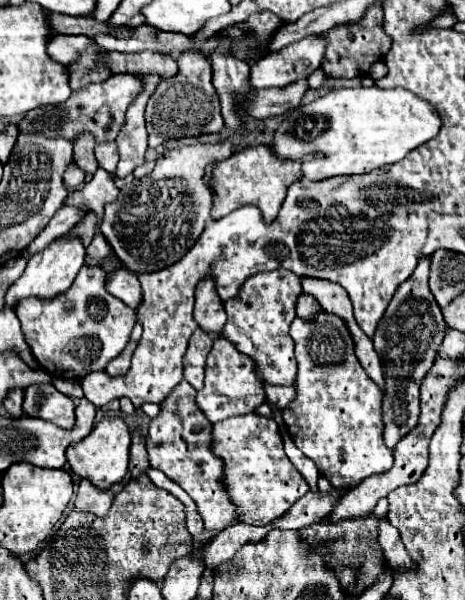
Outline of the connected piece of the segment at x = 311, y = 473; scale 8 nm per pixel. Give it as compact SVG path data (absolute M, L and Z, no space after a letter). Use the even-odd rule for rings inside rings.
M281 430L284 451L288 455L288 459L292 461L292 465L302 473L302 477L308 481L311 491L317 491L318 486L318 469L314 465L314 461L310 461L304 453L302 453L295 445L292 437L286 430Z

